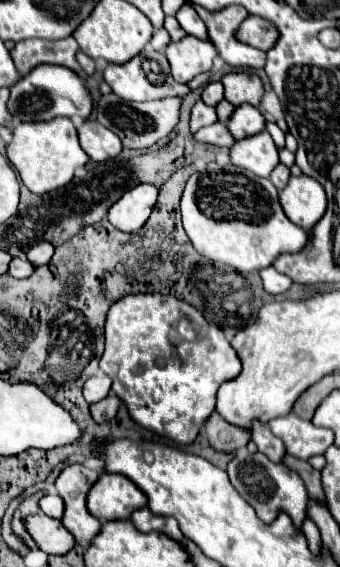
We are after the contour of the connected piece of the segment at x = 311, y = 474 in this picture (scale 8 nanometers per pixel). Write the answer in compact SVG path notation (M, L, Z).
M285 455L283 457L283 463L293 469L295 473L299 473L299 477L305 481L305 487L309 491L311 497L317 497L323 501L323 487L321 487L321 473L317 469L313 469L307 461L301 461L297 457L291 457L291 455Z

